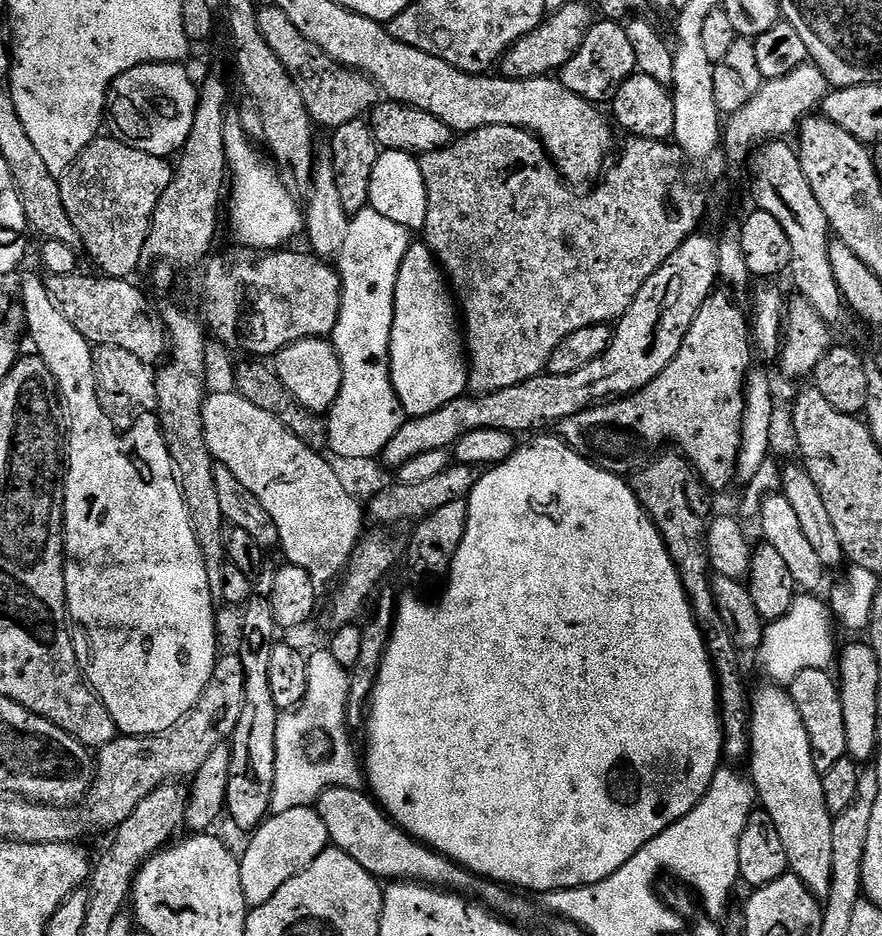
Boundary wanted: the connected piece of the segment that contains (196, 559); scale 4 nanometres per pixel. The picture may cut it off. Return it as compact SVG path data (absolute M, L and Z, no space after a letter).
M24 276L20 280L20 298L24 302L24 314L30 324L28 332L32 335L35 355L46 362L50 374L56 380L56 390L59 403L62 405L62 416L66 421L66 475L64 477L64 573L66 574L66 598L68 599L68 615L75 625L74 632L77 641L85 640L77 647L76 657L80 670L84 673L89 688L96 693L110 710L110 718L114 718L117 733L126 736L154 736L162 730L170 730L178 718L182 718L202 698L202 690L206 690L206 682L210 682L210 674L214 674L214 666L218 659L216 652L216 608L214 597L210 590L210 582L206 574L206 562L202 558L202 550L198 546L198 538L194 534L194 526L190 522L190 514L186 510L186 502L182 498L182 490L172 473L172 465L168 463L168 447L162 442L156 442L146 453L140 452L136 444L123 440L121 433L106 418L95 390L94 348L89 344L66 314L56 304L56 299L48 292L47 283L36 276Z

